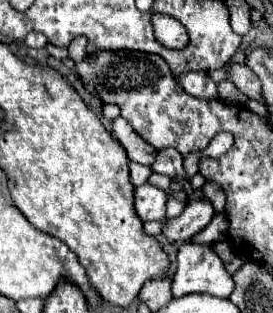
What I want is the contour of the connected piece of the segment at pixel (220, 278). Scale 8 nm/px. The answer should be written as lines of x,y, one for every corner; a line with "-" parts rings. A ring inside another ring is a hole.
187,241
179,247
177,271
173,275
171,289
173,297
183,297
189,293
229,297
233,293
233,279
211,245

